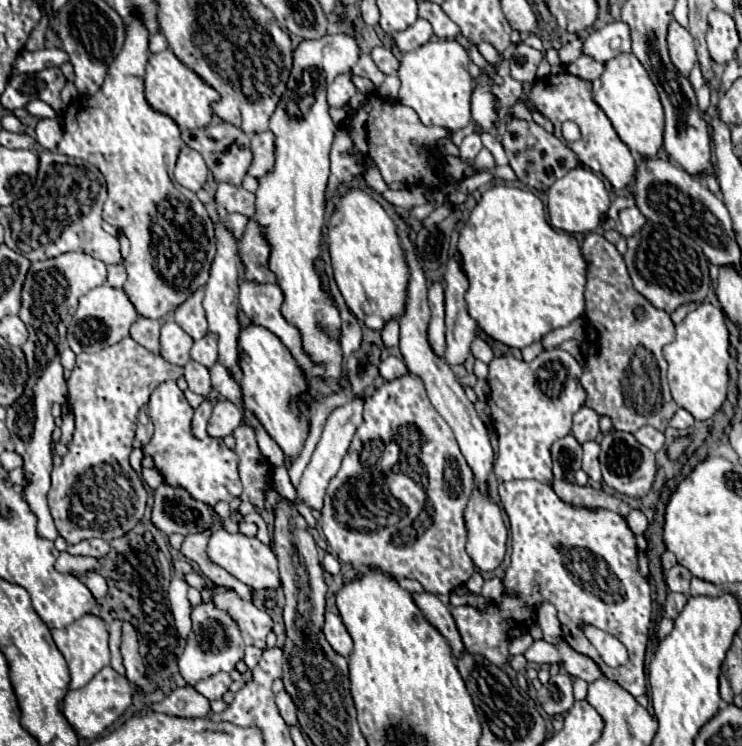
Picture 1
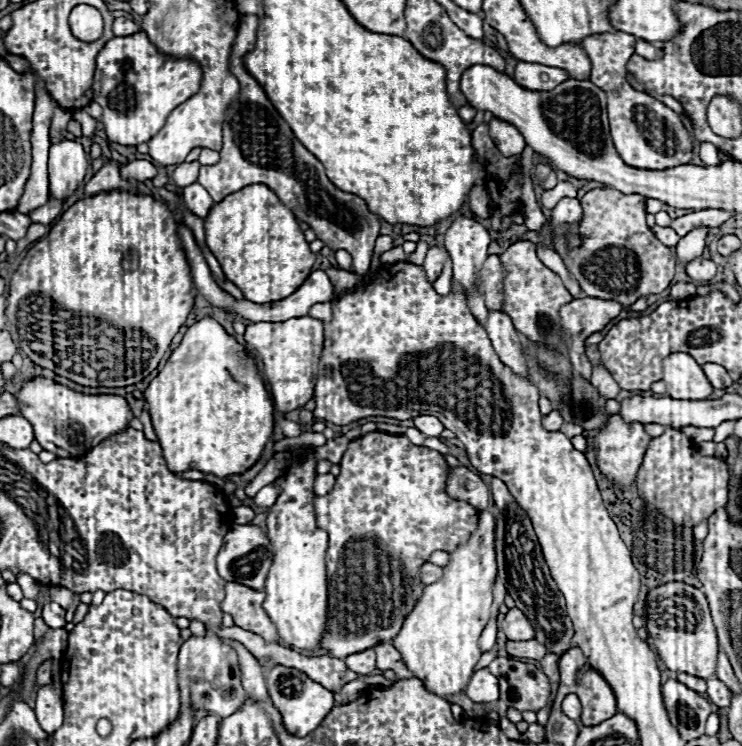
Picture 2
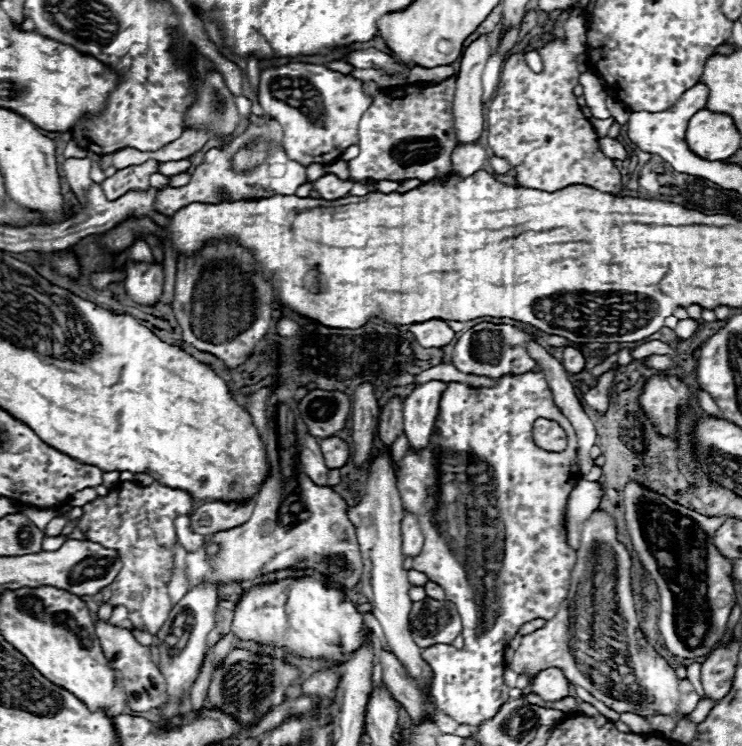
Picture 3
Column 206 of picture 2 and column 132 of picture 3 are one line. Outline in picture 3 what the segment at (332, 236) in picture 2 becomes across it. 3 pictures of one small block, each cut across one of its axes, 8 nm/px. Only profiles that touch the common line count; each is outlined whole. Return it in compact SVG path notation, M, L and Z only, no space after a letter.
M146 160L140 166L130 166L118 170L114 176L100 182L102 192L108 200L116 200L130 190L146 190L150 188L150 174L158 172L158 160Z

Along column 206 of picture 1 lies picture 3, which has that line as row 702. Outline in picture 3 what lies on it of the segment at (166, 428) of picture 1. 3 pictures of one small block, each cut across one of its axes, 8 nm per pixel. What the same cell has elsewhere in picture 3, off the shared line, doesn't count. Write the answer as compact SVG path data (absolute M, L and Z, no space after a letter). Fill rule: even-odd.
M482 322L482 324L476 324L474 328L470 328L470 330L466 330L466 332L462 332L462 334L458 336L456 346L454 346L454 350L452 350L452 364L454 364L460 372L464 372L464 374L498 378L498 384L492 386L492 388L472 388L472 386L462 384L462 382L448 382L446 392L444 392L442 398L440 398L440 412L438 412L436 426L434 426L434 432L432 432L432 436L430 436L428 446L422 448L422 450L418 450L418 452L408 450L408 454L402 456L402 460L400 460L400 470L398 470L398 490L402 490L402 498L406 500L408 510L420 518L420 528L422 528L422 534L424 534L424 548L422 548L420 556L414 558L414 566L412 566L412 568L418 570L418 572L424 572L432 582L436 582L438 586L444 588L446 600L450 600L450 602L454 602L454 604L458 606L458 612L460 612L460 616L462 616L462 626L464 626L464 632L462 632L462 636L464 636L464 648L462 648L462 650L456 650L456 648L452 648L452 646L448 646L448 644L440 644L440 646L430 646L430 648L426 648L426 650L422 652L424 662L430 666L430 670L432 670L432 674L434 674L430 692L432 692L432 697L445 714L449 715L450 718L454 718L458 724L468 724L468 726L476 726L476 724L480 724L482 720L488 720L490 716L496 716L498 708L508 700L508 686L504 684L504 668L506 668L506 664L504 664L504 656L502 656L502 654L504 654L508 642L516 636L516 632L518 632L518 628L520 628L522 624L526 624L526 622L530 622L530 620L534 620L534 618L550 620L550 618L556 616L562 600L564 600L566 594L568 594L568 588L570 588L570 572L572 572L574 562L576 562L576 552L566 544L566 528L564 528L566 502L568 502L568 496L570 496L572 488L574 488L574 486L578 484L578 480L580 480L580 468L578 468L578 460L576 460L576 434L574 434L574 428L572 428L570 420L566 420L566 416L562 416L562 412L556 408L556 404L554 404L554 400L552 400L552 392L550 392L550 388L548 388L546 380L544 380L544 374L540 374L540 372L526 372L526 354L524 354L524 356L518 356L518 350L522 350L522 348L518 348L518 346L512 348L512 350L508 350L508 348L504 350L504 346L502 346L502 344L504 344L504 336L502 336L502 334L504 334L504 326L502 326L502 324ZM536 418L554 420L554 422L558 422L558 424L566 430L566 434L568 434L568 448L566 448L566 452L560 452L560 454L558 454L558 452L544 452L542 448L538 448L538 446L534 444L534 440L532 440L532 424L534 424ZM440 474L450 474L450 504L452 504L452 502L454 502L454 504L458 502L458 498L456 498L456 496L458 496L458 488L474 488L476 492L484 492L484 496L490 494L490 498L492 498L490 504L498 510L498 520L500 520L500 524L502 524L502 528L504 528L504 558L502 558L502 568L484 568L484 560L482 560L482 562L480 562L480 570L468 570L468 568L454 556L454 552L450 550L450 520L446 520L446 500L442 498L442 496L444 496L444 484L440 484L444 476L440 476ZM428 480L430 480L430 484L432 484L432 482L438 484L438 486L436 486L436 490L438 490L436 496L430 498L432 504L428 504Z

